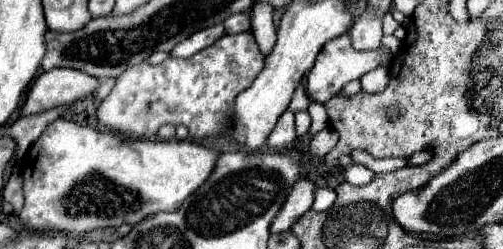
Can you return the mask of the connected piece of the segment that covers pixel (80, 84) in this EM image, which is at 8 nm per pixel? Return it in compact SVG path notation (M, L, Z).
M53 68L43 72L31 86L23 114L39 114L57 106L73 104L79 98L93 94L101 80L73 68Z

